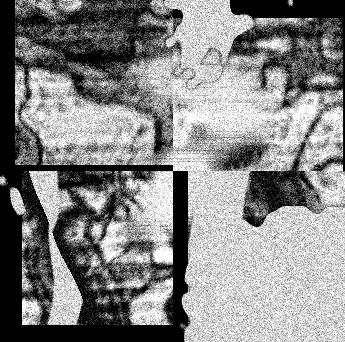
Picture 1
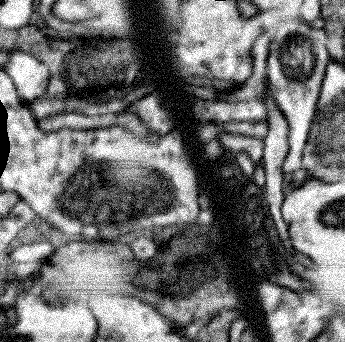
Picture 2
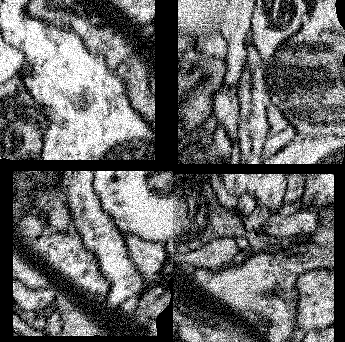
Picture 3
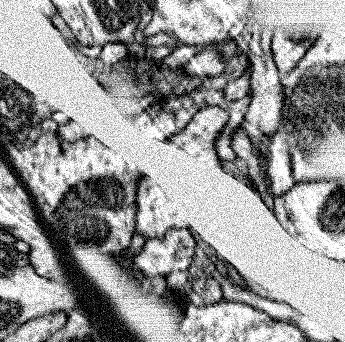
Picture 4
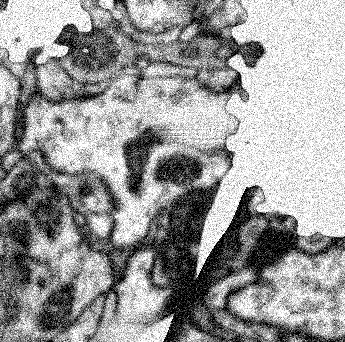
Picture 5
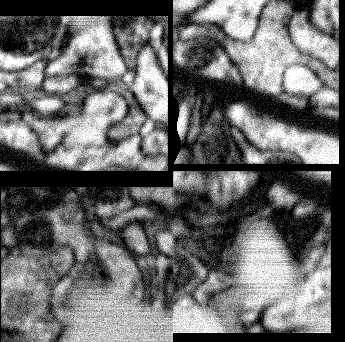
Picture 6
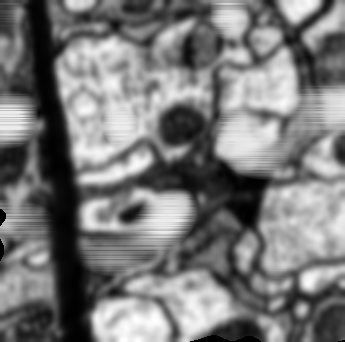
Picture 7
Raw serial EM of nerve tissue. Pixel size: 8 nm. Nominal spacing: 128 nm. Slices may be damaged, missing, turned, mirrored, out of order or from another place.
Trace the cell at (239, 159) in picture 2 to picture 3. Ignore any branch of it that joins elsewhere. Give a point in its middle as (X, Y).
(222, 146)

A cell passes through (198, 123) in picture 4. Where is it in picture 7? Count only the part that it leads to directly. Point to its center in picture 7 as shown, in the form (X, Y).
(270, 87)

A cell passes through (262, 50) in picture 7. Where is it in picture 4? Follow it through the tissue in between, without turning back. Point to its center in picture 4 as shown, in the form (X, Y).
(237, 88)

